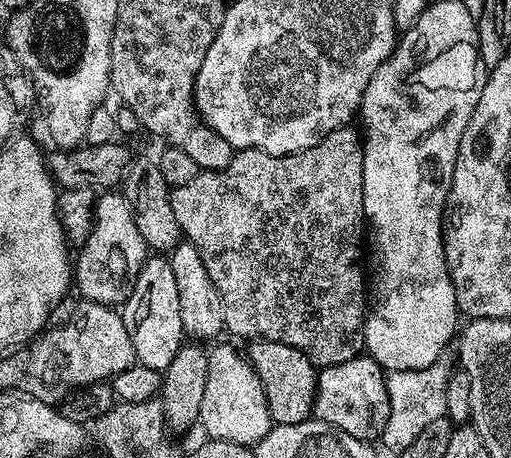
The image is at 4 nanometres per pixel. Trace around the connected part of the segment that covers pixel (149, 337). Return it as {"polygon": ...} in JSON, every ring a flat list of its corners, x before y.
{"polygon":[[160,254,145,259,134,290,122,305,122,315,126,334,130,334,130,342,134,346,136,363,163,373,170,362,174,362,174,354,178,354,186,340,182,310,178,306,178,282,174,282,171,259]]}

